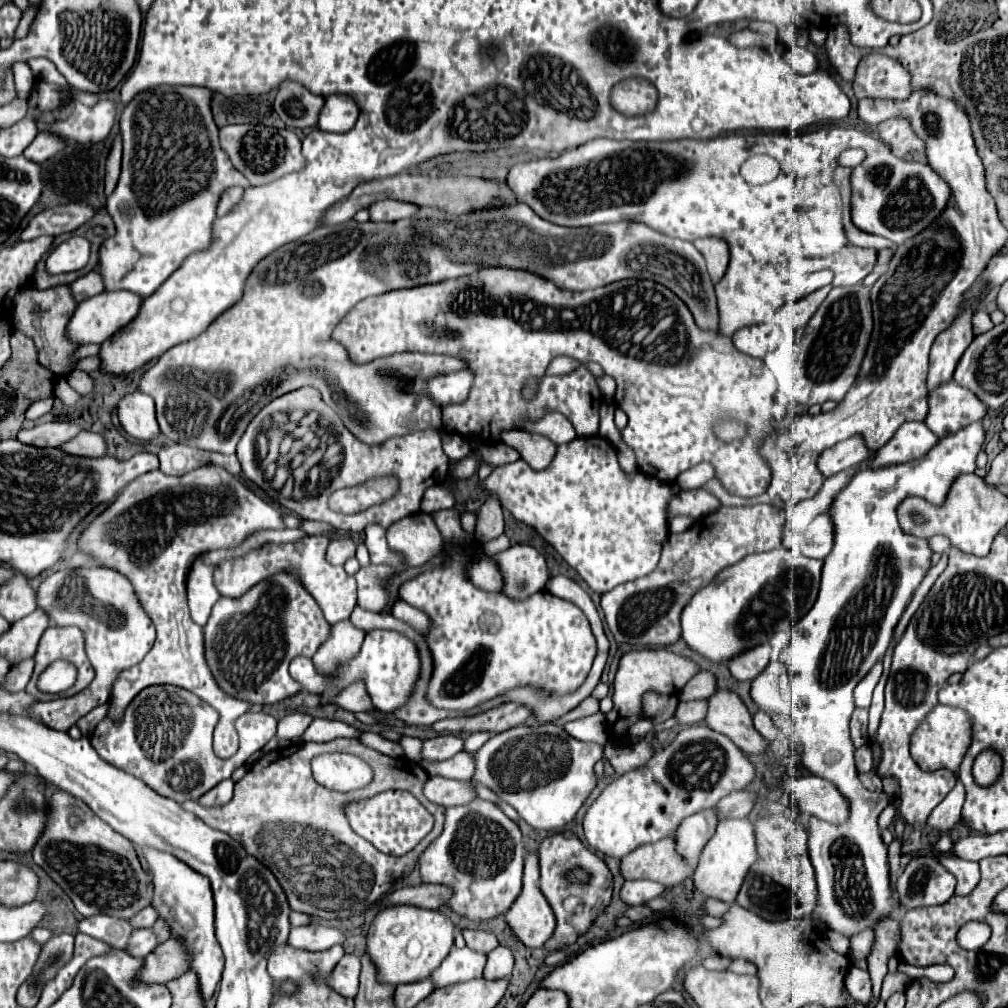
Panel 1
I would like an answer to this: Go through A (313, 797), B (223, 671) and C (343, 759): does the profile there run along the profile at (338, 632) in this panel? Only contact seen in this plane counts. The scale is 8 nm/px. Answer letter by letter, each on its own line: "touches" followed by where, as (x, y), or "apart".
A: apart
B: touches (322, 641)
C: apart

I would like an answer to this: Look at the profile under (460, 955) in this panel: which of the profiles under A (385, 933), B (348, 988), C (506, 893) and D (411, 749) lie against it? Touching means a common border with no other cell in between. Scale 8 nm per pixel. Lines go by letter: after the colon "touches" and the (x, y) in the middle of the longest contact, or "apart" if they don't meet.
A: touches (441, 962)
B: apart
C: apart
D: apart

